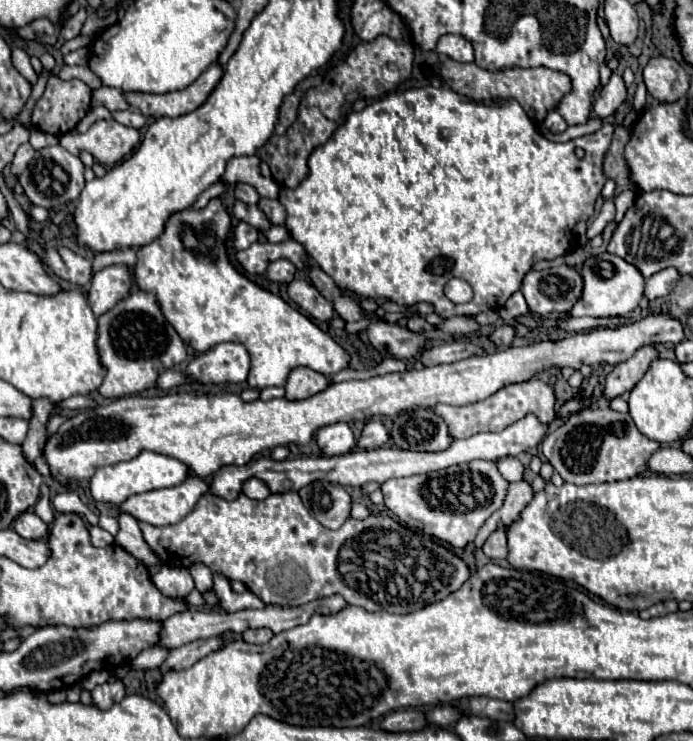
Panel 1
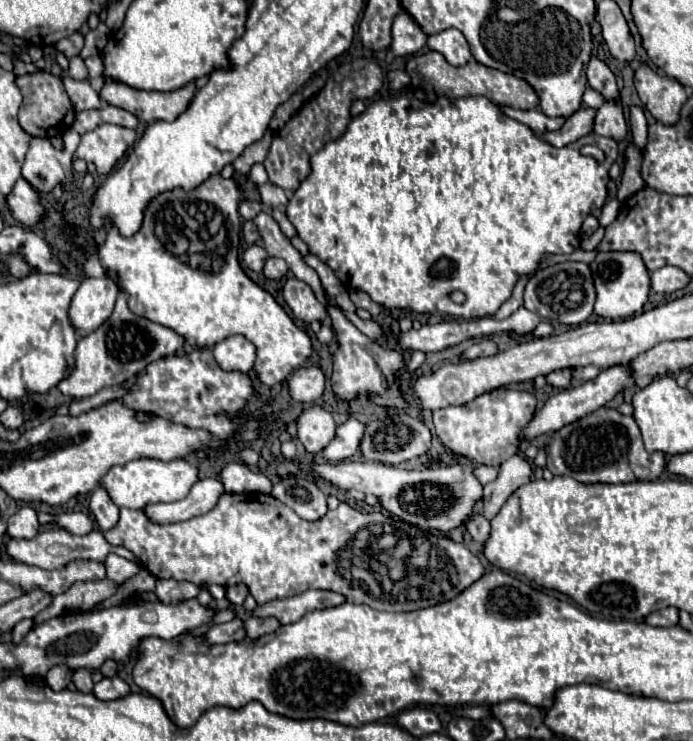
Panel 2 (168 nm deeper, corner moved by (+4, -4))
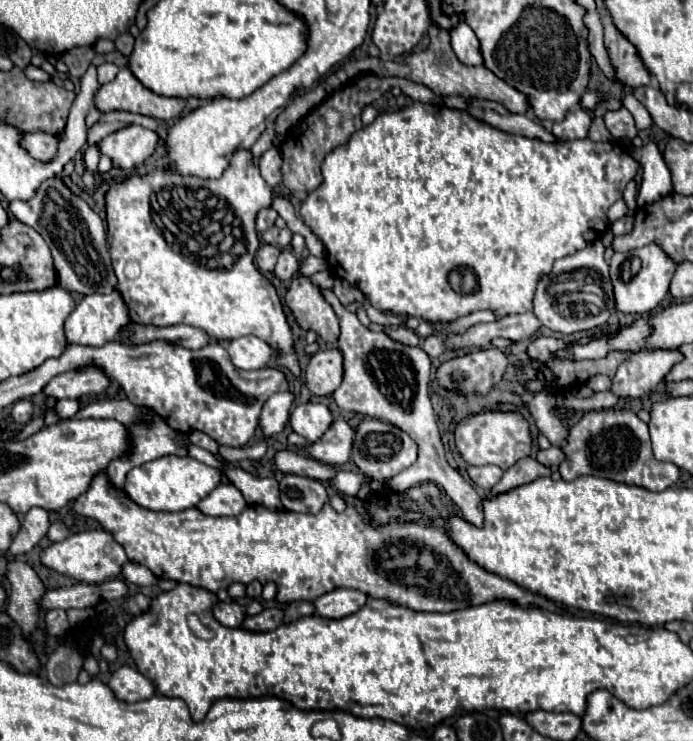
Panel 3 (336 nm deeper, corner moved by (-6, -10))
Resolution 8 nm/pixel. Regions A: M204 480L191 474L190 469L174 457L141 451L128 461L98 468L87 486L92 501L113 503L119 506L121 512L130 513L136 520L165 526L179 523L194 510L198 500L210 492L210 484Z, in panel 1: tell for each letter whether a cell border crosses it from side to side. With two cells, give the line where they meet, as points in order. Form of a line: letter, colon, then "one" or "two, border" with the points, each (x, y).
A: two, border (190, 473), (183, 481), (174, 486), (134, 494), (118, 505)

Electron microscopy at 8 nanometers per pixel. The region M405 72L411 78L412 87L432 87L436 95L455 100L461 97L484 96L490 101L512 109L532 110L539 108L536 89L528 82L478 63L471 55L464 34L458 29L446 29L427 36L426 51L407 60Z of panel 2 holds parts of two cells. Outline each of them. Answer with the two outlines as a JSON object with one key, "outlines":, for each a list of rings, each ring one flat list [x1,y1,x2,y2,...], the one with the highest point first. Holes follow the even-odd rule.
{"outlines":[[[446,29,427,36,426,50,437,51,453,66,466,65,473,58,464,34,458,29]],[[426,50,407,60,405,72,411,78,412,87,432,87,436,95,455,100,461,97,484,96,490,101,512,109,532,110,539,108,536,89,514,74,491,69,470,58,466,65,453,66,437,51]]]}

